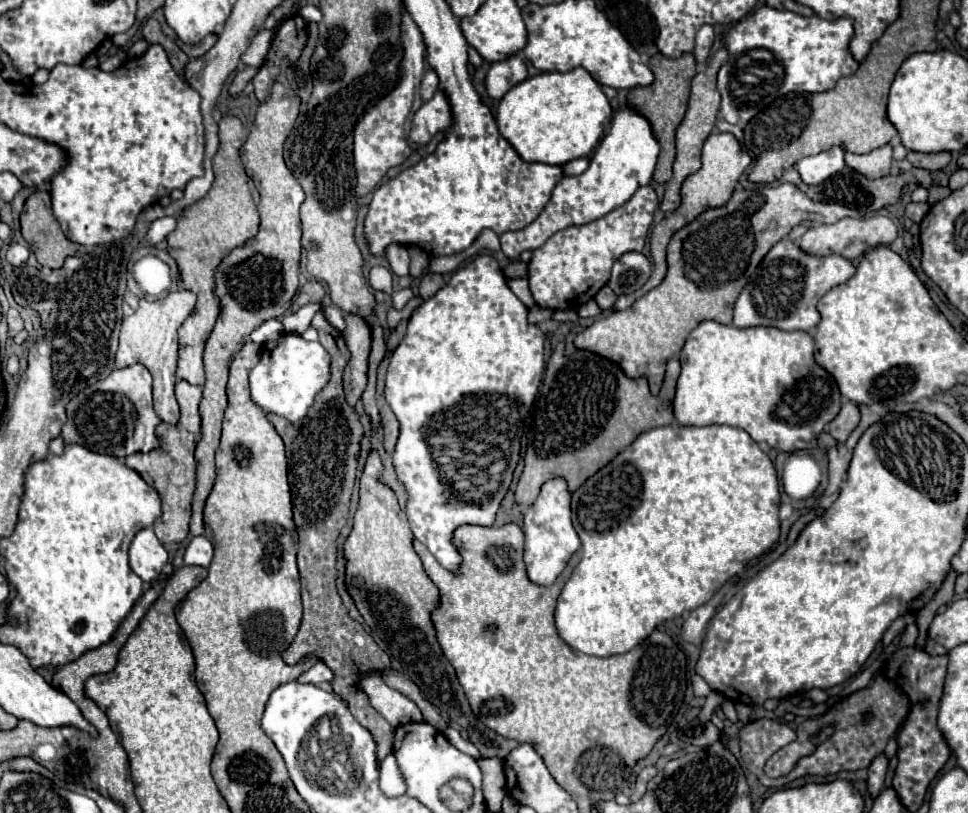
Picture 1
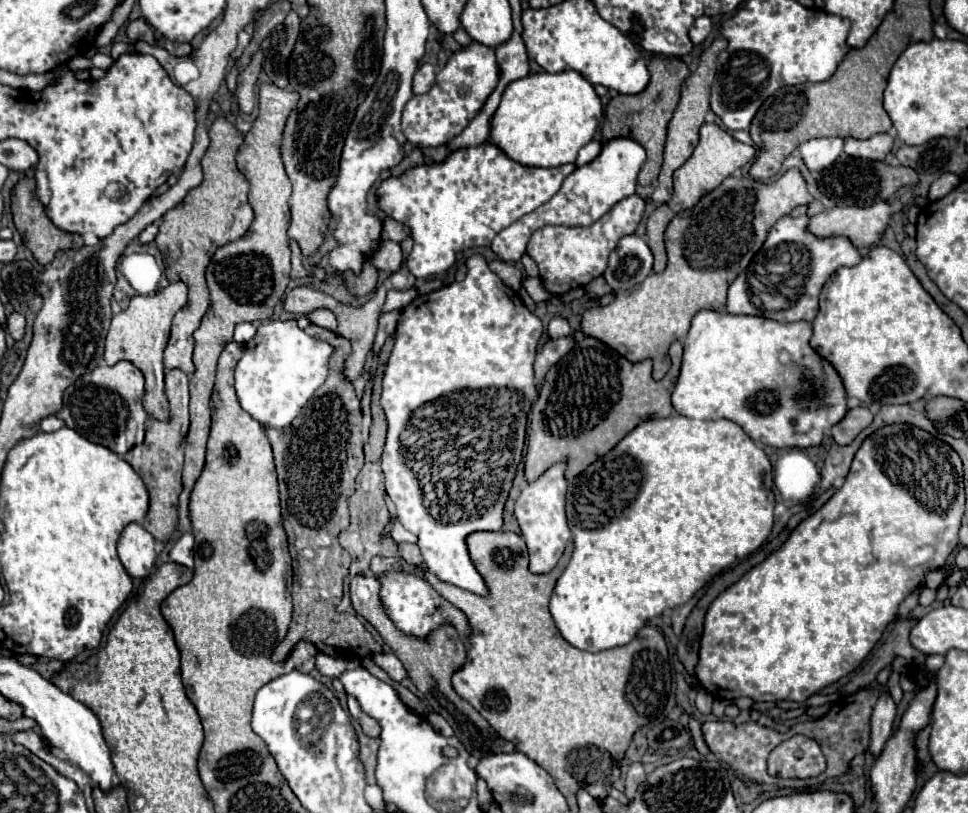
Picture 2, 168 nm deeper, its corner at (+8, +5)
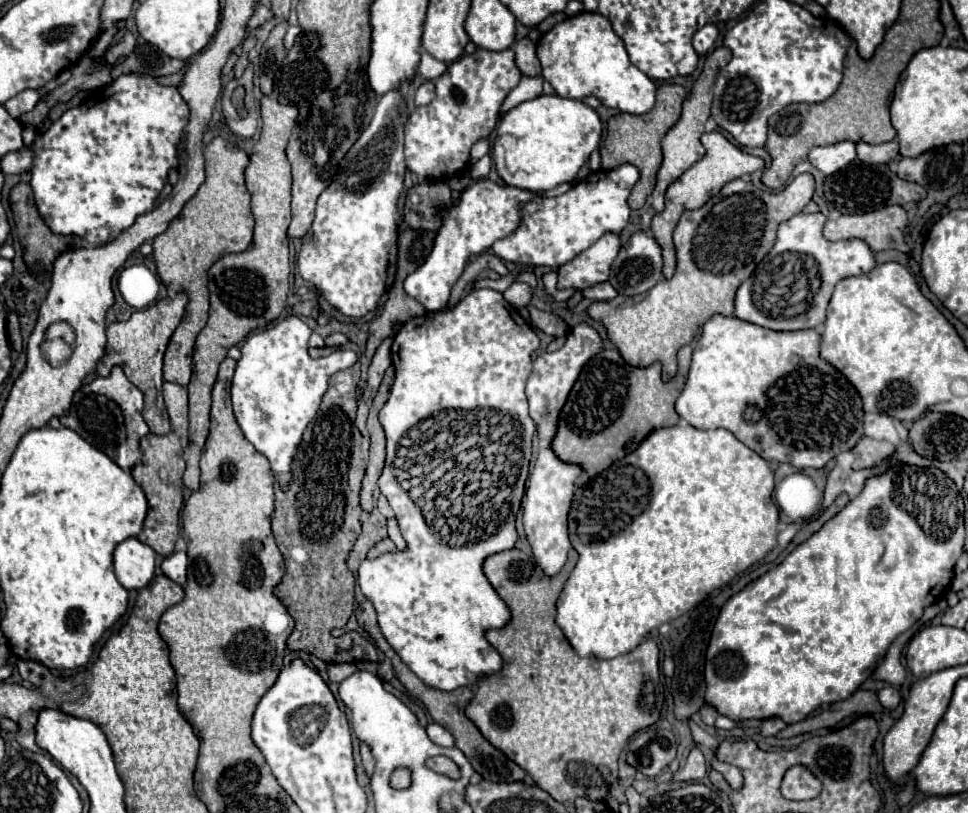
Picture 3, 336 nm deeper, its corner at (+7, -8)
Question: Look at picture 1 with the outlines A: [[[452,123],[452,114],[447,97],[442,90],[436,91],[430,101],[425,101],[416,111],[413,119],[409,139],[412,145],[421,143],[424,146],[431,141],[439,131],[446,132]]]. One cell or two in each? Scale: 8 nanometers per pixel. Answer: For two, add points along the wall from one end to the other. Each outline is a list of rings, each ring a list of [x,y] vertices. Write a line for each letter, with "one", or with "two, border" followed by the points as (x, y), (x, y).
A: one

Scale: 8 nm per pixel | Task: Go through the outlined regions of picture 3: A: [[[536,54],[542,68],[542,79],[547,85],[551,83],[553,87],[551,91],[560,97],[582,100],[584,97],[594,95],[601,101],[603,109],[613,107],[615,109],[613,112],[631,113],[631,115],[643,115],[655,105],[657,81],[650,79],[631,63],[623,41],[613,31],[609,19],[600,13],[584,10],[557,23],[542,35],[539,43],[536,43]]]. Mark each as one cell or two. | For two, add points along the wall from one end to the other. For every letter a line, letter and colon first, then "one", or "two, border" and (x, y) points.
A: one

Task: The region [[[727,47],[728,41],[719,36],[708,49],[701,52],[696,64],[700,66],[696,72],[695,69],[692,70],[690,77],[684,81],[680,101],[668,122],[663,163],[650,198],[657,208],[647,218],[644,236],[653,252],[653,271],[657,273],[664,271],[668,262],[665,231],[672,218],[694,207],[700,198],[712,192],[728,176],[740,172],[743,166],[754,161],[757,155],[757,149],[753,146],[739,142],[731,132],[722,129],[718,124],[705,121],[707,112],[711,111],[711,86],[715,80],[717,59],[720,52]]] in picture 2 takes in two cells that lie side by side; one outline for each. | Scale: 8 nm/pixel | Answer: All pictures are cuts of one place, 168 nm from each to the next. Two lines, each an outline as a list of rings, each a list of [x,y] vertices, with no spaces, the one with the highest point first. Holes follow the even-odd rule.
[[[719,36],[710,44],[709,48],[701,52],[697,64],[698,70],[692,70],[690,77],[684,81],[681,89],[680,101],[676,106],[672,119],[668,122],[667,140],[663,152],[663,163],[654,185],[654,191],[650,198],[656,205],[668,202],[673,194],[673,175],[675,170],[686,163],[686,160],[692,155],[694,147],[699,142],[699,131],[704,124],[707,112],[711,111],[710,98],[711,86],[715,80],[717,59],[721,51],[728,47],[728,41]]]
[[[705,122],[702,124],[699,131],[699,142],[694,147],[692,155],[684,165],[674,172],[672,197],[668,202],[657,205],[657,208],[648,216],[645,223],[647,230],[644,237],[653,252],[654,272],[659,273],[666,268],[668,256],[665,245],[665,231],[672,218],[676,214],[694,207],[700,198],[708,194],[708,192],[712,192],[724,179],[735,172],[740,172],[748,162],[754,161],[755,155],[757,155],[757,149],[739,142],[727,129],[722,129],[715,123]]]

